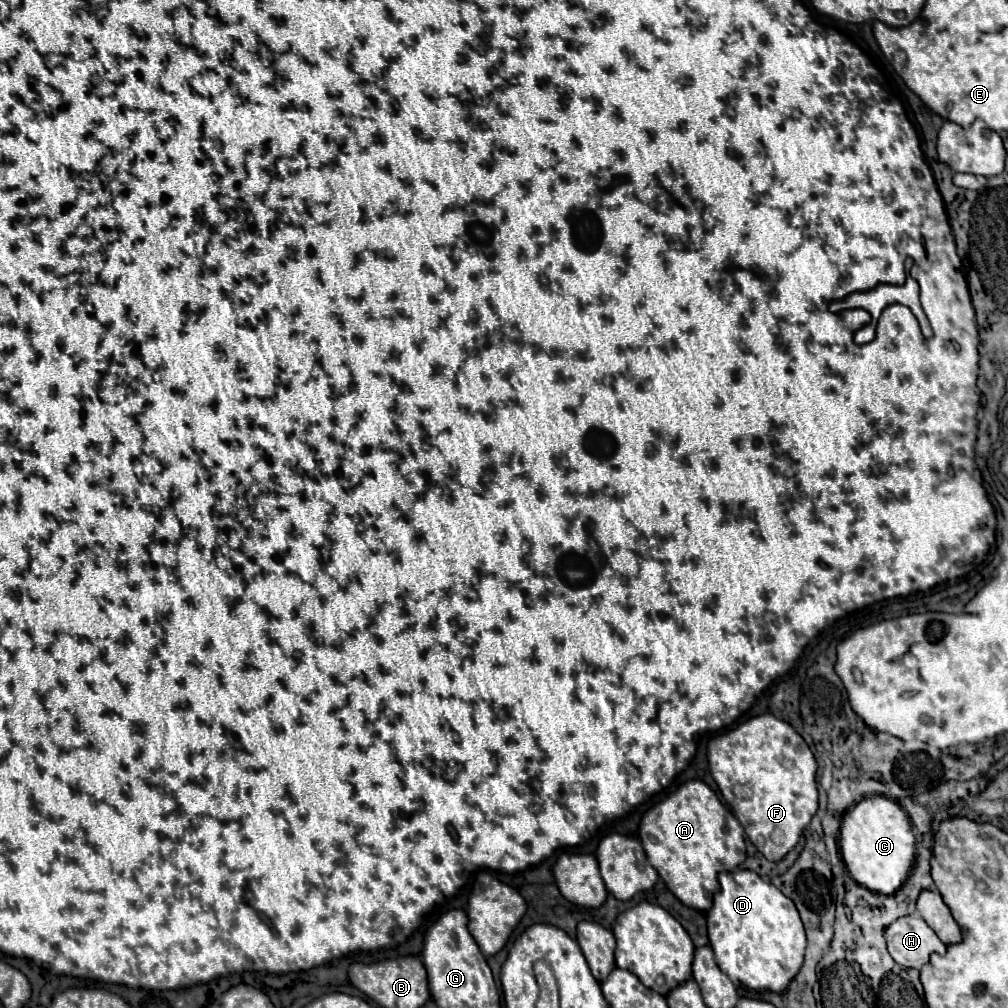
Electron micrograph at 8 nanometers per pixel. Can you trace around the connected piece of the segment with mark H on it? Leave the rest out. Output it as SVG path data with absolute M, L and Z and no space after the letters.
M918 914L894 920L886 928L886 942L890 956L908 968L922 968L932 952L946 954L946 944Z

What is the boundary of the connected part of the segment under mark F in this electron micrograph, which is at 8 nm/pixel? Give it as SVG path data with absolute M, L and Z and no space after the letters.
M762 714L738 724L728 734L716 736L708 746L708 764L718 790L722 792L725 803L742 824L750 842L770 862L782 860L798 844L804 828L810 824L814 812L818 810L816 760L802 736L788 722L778 720L772 714Z

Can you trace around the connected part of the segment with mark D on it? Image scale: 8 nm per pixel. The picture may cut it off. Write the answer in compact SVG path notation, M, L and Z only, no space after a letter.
M736 868L732 872L722 872L718 876L718 882L720 890L714 894L714 906L706 914L710 948L716 954L718 968L728 974L736 986L746 986L756 992L784 992L790 980L798 974L806 950L806 934L794 902L786 898L776 886L764 882L756 872L750 870Z

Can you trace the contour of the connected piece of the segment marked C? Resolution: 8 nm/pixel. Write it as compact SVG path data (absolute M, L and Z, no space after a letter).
M870 796L860 800L842 818L840 854L850 876L870 892L892 894L910 874L916 854L916 838L912 824L902 808L886 796Z

